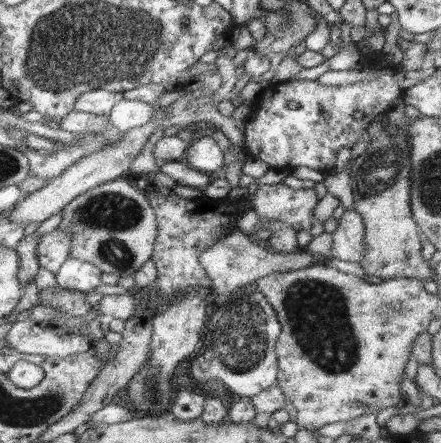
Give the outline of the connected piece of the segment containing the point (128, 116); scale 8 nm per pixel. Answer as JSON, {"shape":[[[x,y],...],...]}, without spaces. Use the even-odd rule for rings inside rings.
{"shape":[[[123,98],[110,113],[109,121],[123,131],[141,127],[154,117],[157,107],[152,104]]]}

